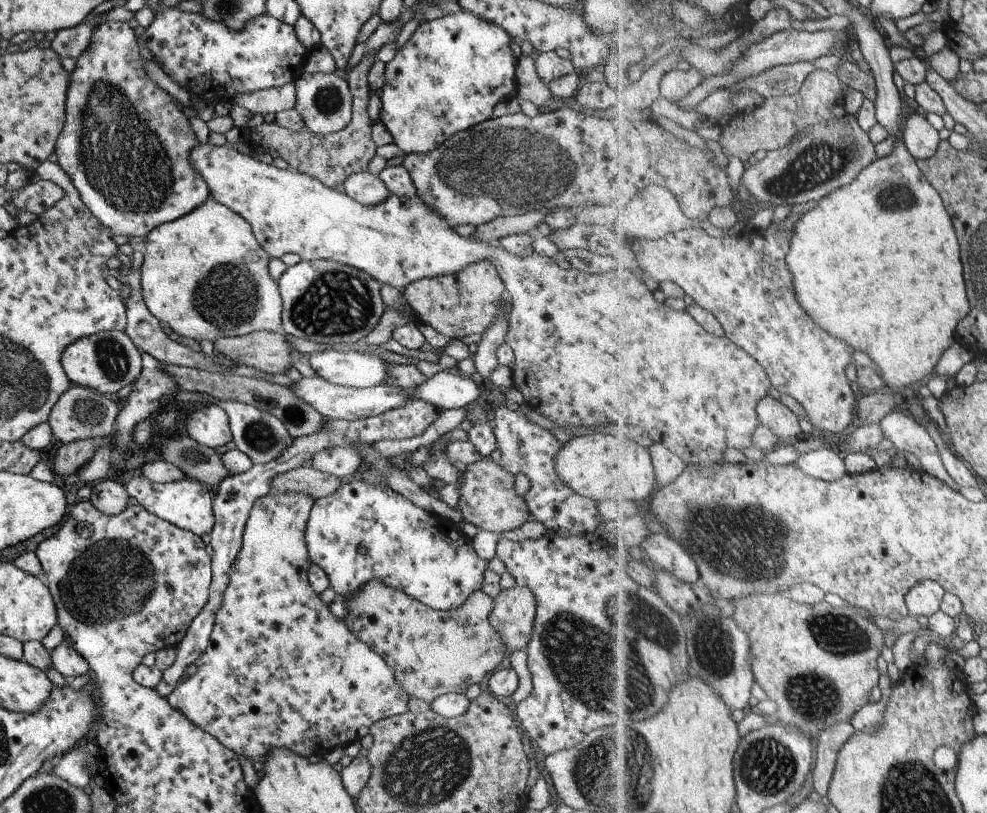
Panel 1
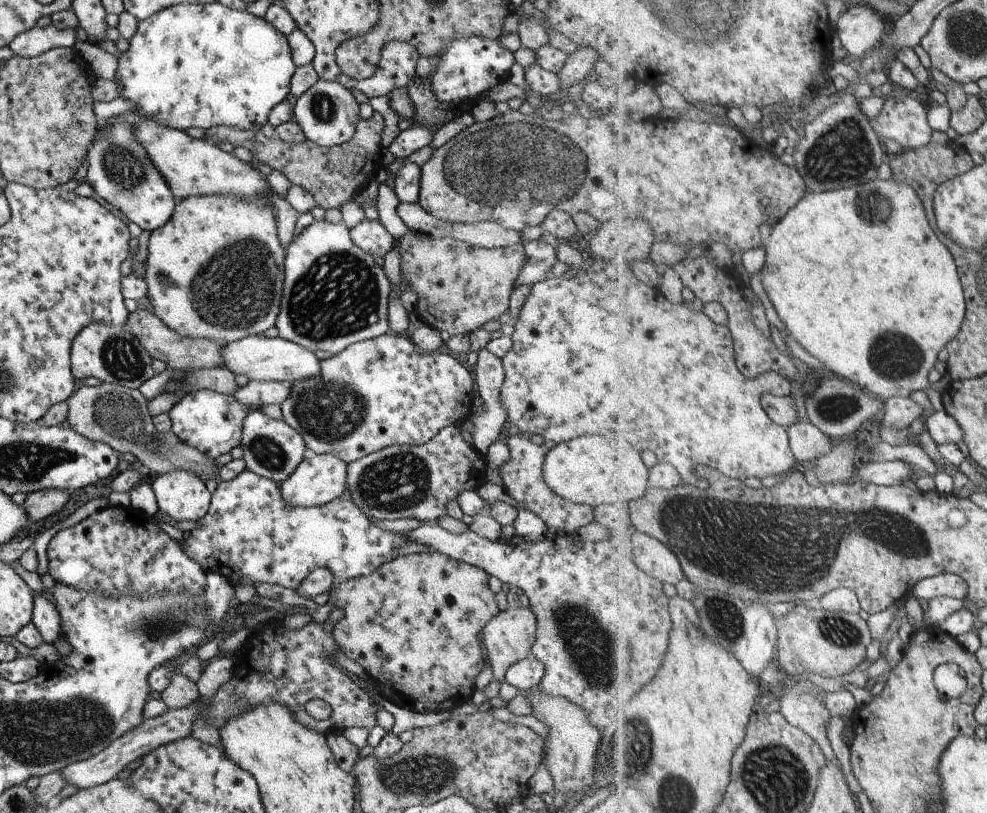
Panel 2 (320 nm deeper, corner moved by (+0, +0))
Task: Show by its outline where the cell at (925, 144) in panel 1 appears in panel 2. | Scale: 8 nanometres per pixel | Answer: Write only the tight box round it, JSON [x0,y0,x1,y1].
[870,97,933,150]

